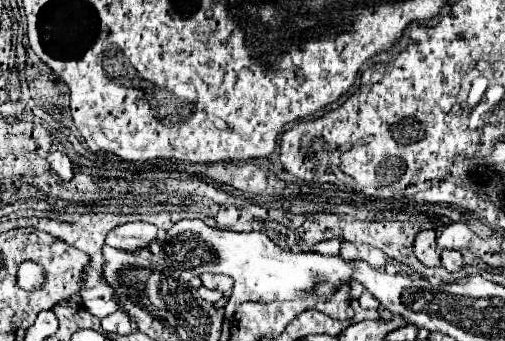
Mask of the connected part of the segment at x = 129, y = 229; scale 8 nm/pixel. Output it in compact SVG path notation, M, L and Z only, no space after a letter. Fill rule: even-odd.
M142 221L124 223L106 235L106 245L132 251L136 247L146 247L148 241L156 239L156 233L158 233L158 229L150 223L142 223Z

